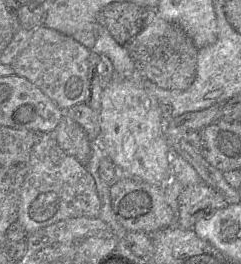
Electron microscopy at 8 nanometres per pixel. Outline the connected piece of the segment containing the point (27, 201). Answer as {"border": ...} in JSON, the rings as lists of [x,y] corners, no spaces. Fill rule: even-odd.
{"border":[[[37,133],[28,164],[28,171],[20,191],[18,221],[26,233],[58,221],[76,217],[98,217],[101,208],[96,184],[85,165],[66,154],[53,133]]]}

